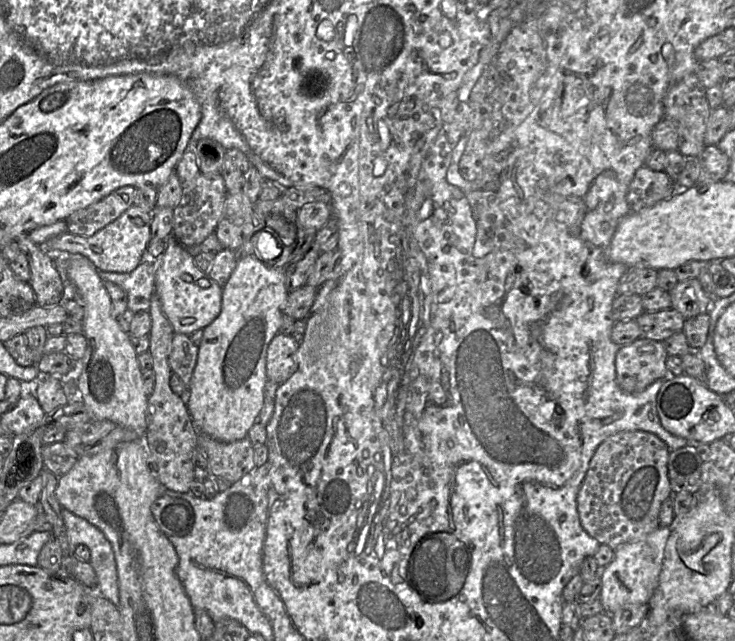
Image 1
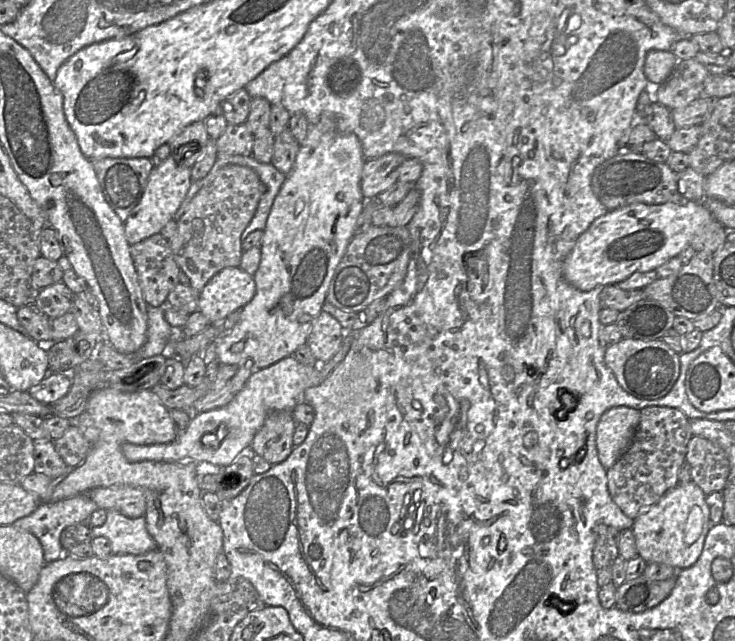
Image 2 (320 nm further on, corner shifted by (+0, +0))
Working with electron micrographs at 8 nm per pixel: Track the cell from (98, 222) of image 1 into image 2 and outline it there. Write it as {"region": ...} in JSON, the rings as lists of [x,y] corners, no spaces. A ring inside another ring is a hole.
{"region":[[[151,158],[91,160],[106,202],[122,222],[141,200],[154,165]]]}

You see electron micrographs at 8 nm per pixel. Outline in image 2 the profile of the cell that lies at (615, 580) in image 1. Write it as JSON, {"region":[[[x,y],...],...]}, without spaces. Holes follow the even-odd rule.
{"region":[[[693,481],[676,485],[634,521],[632,531],[638,556],[648,564],[664,563],[676,570],[690,568],[698,561],[712,527],[706,495]]]}

